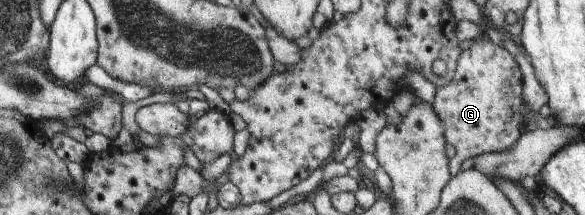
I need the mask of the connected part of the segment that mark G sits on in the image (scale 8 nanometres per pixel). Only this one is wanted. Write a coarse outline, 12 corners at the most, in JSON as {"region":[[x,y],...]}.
{"region":[[484,35],[433,103],[456,149],[511,150],[524,133],[523,74]]}

